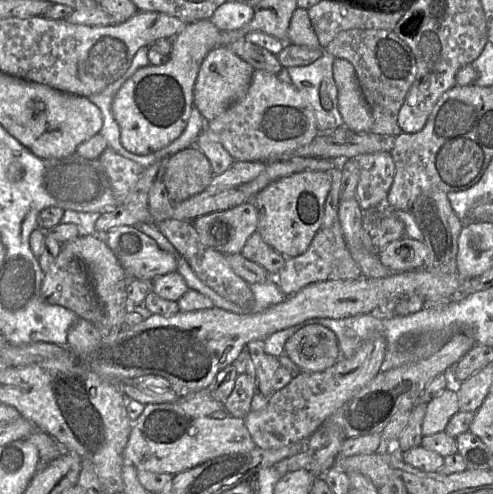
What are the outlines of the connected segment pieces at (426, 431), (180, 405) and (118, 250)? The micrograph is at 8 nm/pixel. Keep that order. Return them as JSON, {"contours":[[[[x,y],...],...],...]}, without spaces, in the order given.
{"contours":[[[[454,385],[445,389],[427,404],[422,424],[423,436],[445,431],[451,417],[459,411],[459,401]]],[[[209,389],[187,393],[174,402],[146,404],[141,415],[132,422],[124,449],[125,460],[137,470],[176,475],[214,457],[252,450],[256,445],[244,420],[223,412],[223,407],[223,403],[216,400]]],[[[121,225],[101,236],[118,259],[125,273],[131,278],[151,282],[156,277],[174,272],[177,269],[177,258],[160,249],[155,240],[138,230],[135,226]]]]}

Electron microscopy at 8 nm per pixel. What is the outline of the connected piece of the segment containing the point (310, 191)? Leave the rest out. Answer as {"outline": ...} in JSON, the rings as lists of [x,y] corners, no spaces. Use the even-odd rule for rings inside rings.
{"outline":[[[303,171],[268,184],[253,198],[258,213],[256,231],[262,240],[286,258],[303,254],[322,226],[330,187],[330,176],[325,171]]]}

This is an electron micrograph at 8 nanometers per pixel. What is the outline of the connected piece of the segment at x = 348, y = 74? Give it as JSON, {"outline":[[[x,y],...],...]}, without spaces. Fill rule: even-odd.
{"outline":[[[335,58],[332,72],[344,126],[355,133],[370,132],[373,117],[359,86],[354,66],[345,59]]]}

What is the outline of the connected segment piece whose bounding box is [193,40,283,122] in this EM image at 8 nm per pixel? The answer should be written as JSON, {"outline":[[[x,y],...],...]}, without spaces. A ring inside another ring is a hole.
{"outline":[[[238,40],[229,46],[217,46],[207,53],[199,67],[193,87],[193,105],[205,122],[209,122],[244,97],[254,70],[277,75],[282,68],[275,54],[245,40]]]}

